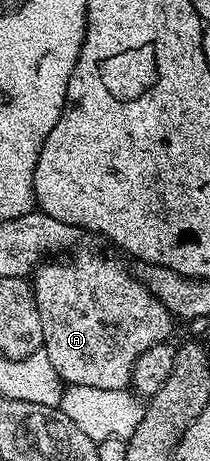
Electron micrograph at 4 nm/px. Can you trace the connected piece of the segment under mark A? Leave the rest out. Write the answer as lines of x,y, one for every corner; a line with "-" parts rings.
84,254
74,257
73,260
64,260
61,264
48,263
52,262
41,263
34,273
34,279
31,281
32,293
38,306
38,318
42,318
42,338
44,339
42,351
46,354
46,358
50,358
50,362
54,365
54,370
60,375
60,379
65,385
95,386
98,390
127,389
132,380
132,370
140,355
146,350
150,350
150,346
165,343
171,337
168,335
172,332
173,315
168,312
166,306
162,304
158,297
135,279
133,273
127,267
124,269
118,261
111,260
108,256

